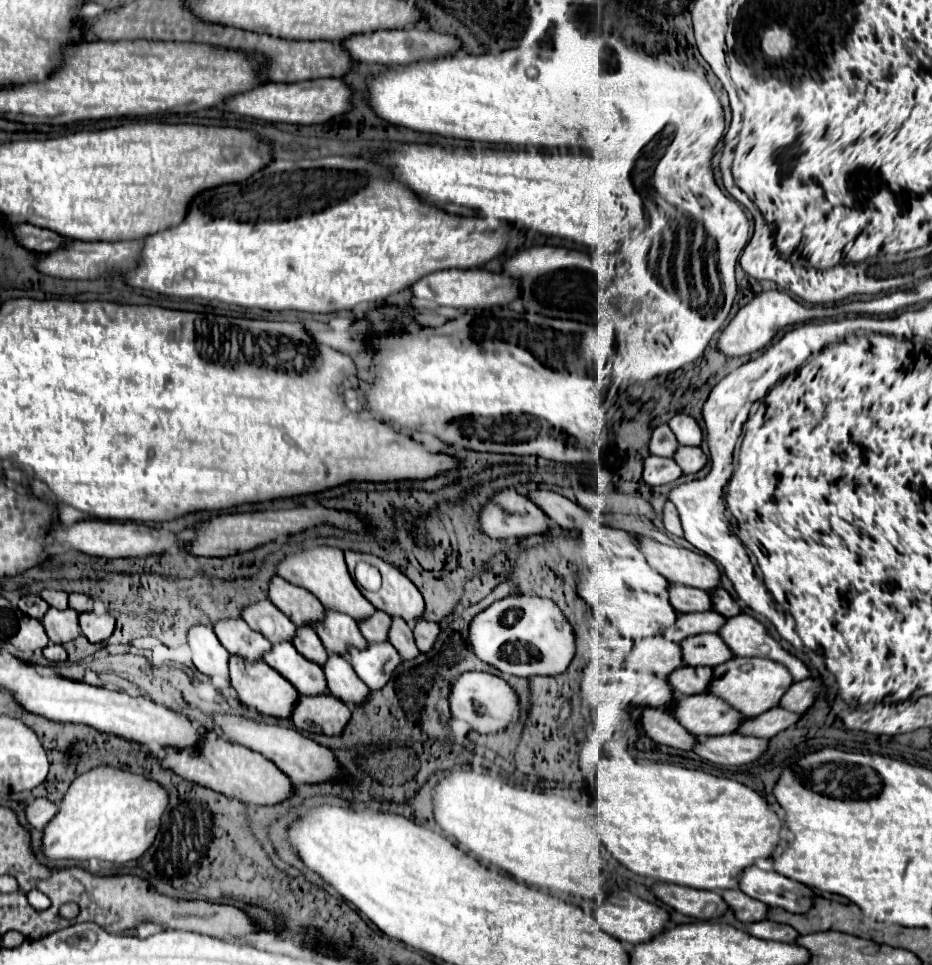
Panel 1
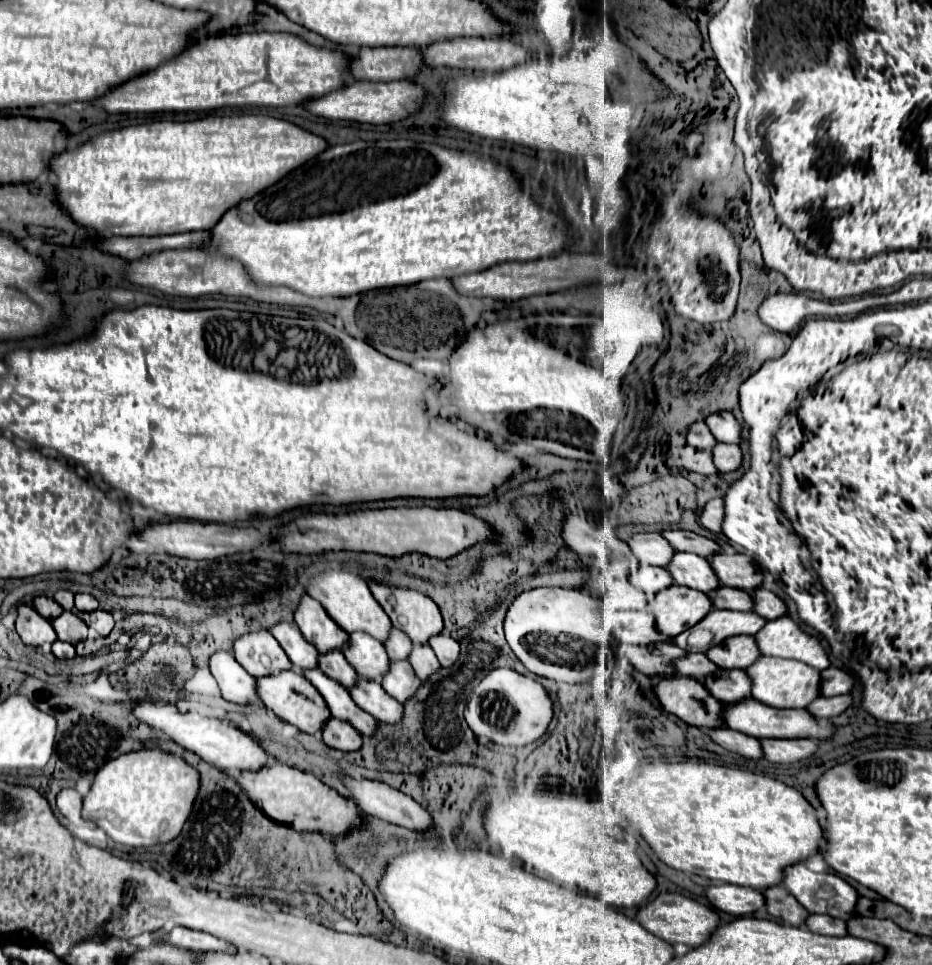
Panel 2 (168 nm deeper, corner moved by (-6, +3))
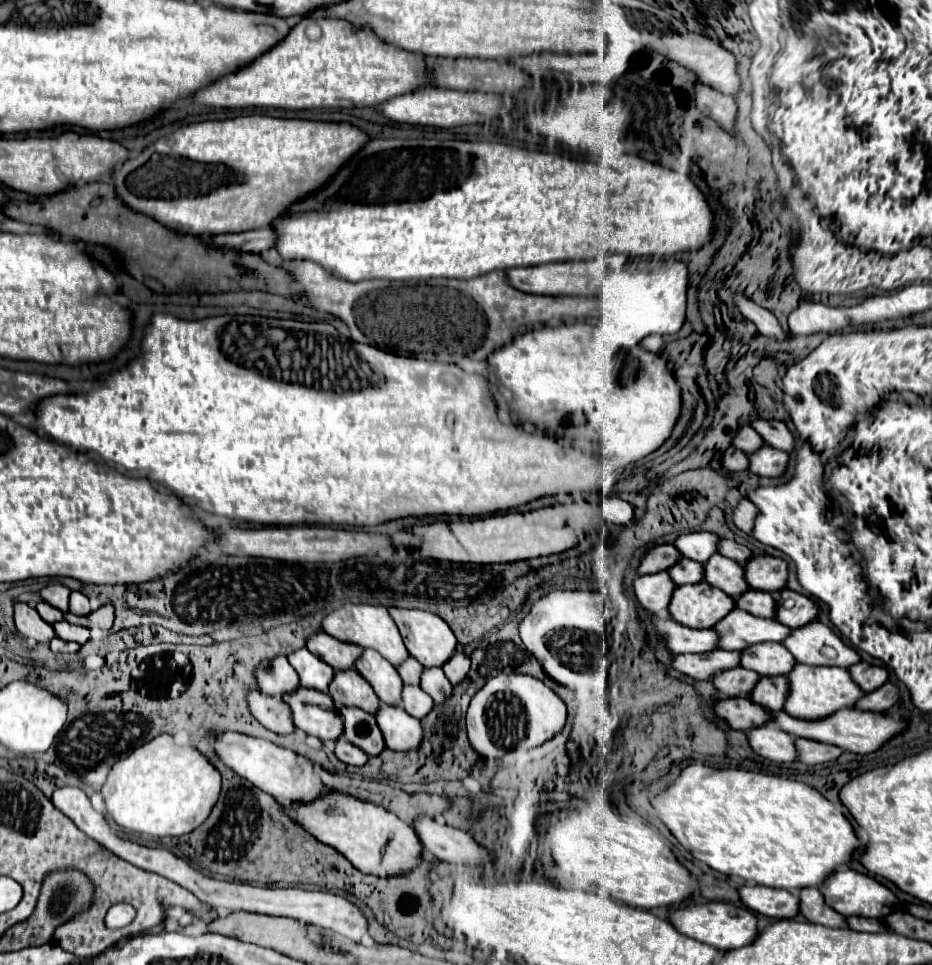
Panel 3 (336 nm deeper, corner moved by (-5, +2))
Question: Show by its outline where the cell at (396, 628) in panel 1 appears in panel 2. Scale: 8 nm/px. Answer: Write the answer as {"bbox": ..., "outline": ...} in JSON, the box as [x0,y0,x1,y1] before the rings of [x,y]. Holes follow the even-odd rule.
{"bbox":[408,645,440,681],"outline":[[[416,645],[412,649],[412,655],[408,661],[422,681],[430,679],[434,673],[440,671],[440,663],[438,663],[434,651],[430,649],[430,645]]]}

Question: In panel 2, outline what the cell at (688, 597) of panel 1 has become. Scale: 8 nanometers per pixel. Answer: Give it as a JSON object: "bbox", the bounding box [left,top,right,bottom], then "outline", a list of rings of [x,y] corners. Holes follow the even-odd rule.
{"bbox":[712,587,754,611],"outline":[[[720,587],[716,589],[716,595],[712,597],[714,607],[718,609],[734,609],[734,611],[750,611],[754,609],[752,595],[742,589],[734,587]]]}

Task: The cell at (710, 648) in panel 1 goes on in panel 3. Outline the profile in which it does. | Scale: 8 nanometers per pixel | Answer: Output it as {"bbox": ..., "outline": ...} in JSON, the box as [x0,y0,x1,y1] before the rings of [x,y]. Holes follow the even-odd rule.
{"bbox":[741,642,797,676],"outline":[[[761,642],[757,646],[751,646],[749,650],[741,652],[743,668],[753,670],[761,676],[781,676],[787,674],[797,662],[795,658],[785,650],[785,646],[777,642]]]}

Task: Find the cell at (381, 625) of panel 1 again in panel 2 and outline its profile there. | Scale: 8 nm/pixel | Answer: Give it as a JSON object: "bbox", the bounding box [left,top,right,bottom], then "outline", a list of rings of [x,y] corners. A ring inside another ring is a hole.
{"bbox":[386,629,412,661],"outline":[[[392,629],[390,631],[390,641],[386,641],[386,651],[390,661],[400,661],[400,659],[408,659],[408,655],[412,653],[412,641],[406,637],[406,633],[402,633],[400,629]]]}

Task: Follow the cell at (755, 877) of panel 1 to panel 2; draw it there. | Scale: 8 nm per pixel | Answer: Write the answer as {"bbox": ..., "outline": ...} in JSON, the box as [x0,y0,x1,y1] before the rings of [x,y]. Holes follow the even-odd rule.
{"bbox":[784,863,858,919],"outline":[[[804,863],[792,865],[786,869],[786,879],[784,887],[810,911],[810,913],[824,913],[840,919],[850,919],[854,917],[854,907],[858,901],[858,891],[840,875],[836,873],[816,873],[810,871]]]}

